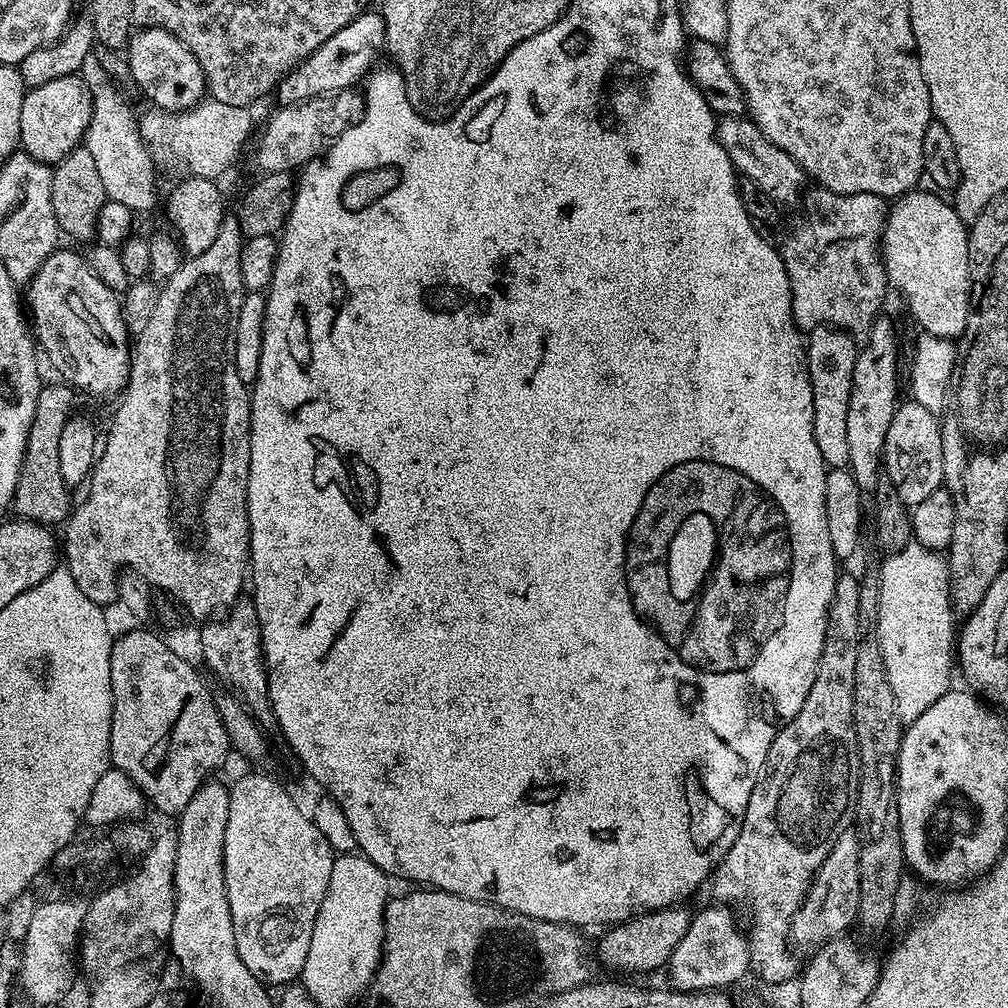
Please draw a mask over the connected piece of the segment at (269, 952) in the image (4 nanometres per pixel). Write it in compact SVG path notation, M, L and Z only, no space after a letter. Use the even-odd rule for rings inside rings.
M252 772L249 776L240 776L231 781L230 818L226 818L226 842L224 843L224 881L226 882L226 898L230 902L230 918L234 922L234 946L238 946L238 958L242 958L242 966L254 974L265 986L280 984L287 986L300 980L302 970L306 966L306 954L310 954L310 934L314 934L314 918L318 918L318 906L322 906L322 898L326 898L326 886L330 886L330 870L334 870L336 856L330 842L322 836L322 831L312 820L307 811L296 805L296 800L272 776L263 776L260 772Z

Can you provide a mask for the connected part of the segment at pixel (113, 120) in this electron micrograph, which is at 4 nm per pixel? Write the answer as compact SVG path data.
M99 55L86 58L82 69L85 82L90 86L92 95L92 117L86 137L86 146L94 162L98 165L98 174L102 177L104 195L114 202L122 202L132 213L148 212L156 204L157 165L148 148L140 138L138 116L124 101L122 93L116 89L114 81L108 77L106 69L100 65Z

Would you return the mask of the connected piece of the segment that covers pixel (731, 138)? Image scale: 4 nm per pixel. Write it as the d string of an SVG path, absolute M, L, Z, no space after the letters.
M720 116L714 124L714 135L722 151L728 156L731 167L743 179L757 184L776 205L792 204L803 194L806 177L802 166L798 166L798 162L794 162L794 158L790 158L790 154L786 154L782 146L774 146L774 142L770 142L770 138L766 138L766 134L758 130L751 118Z

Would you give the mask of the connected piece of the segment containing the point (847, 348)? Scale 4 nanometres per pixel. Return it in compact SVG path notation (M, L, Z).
M821 326L806 336L810 407L814 410L814 442L828 468L848 468L850 445L846 443L846 414L850 410L850 386L858 345L840 328Z

